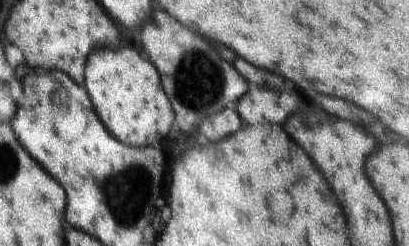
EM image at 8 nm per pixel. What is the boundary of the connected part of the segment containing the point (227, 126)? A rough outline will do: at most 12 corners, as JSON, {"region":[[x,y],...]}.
{"region":[[236,109],[203,117],[197,129],[216,142],[244,125]]}

